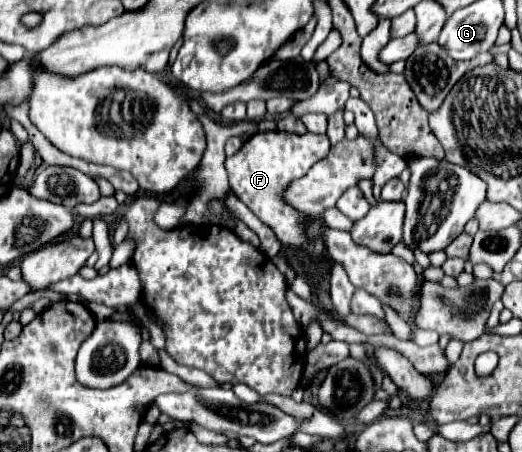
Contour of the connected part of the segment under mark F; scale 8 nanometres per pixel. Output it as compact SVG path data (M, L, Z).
M257 132L253 134L237 154L229 156L225 160L225 168L229 172L229 186L231 190L235 190L235 196L239 196L253 214L257 214L257 218L267 224L277 240L281 244L289 244L289 246L303 246L307 248L311 254L321 254L323 246L321 242L317 242L315 246L307 246L305 238L303 238L303 228L305 228L305 216L299 214L297 210L293 210L291 206L287 206L279 196L283 192L283 188L295 180L301 178L303 174L307 174L307 170L323 160L329 154L329 138L327 134L289 134L289 132Z

